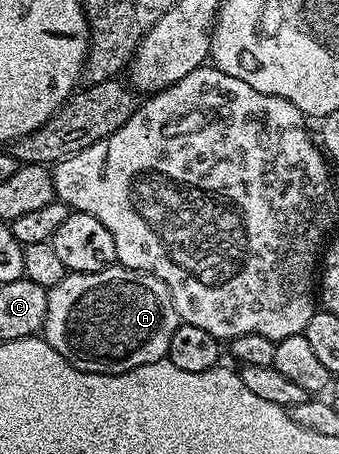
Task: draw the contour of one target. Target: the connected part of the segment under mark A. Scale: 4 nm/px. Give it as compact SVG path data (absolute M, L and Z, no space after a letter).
M116 264L101 272L68 272L61 284L47 292L47 311L41 334L54 350L70 358L80 370L118 374L120 370L132 370L141 364L164 361L169 352L169 340L173 340L173 332L177 332L180 324L169 288L160 278Z

